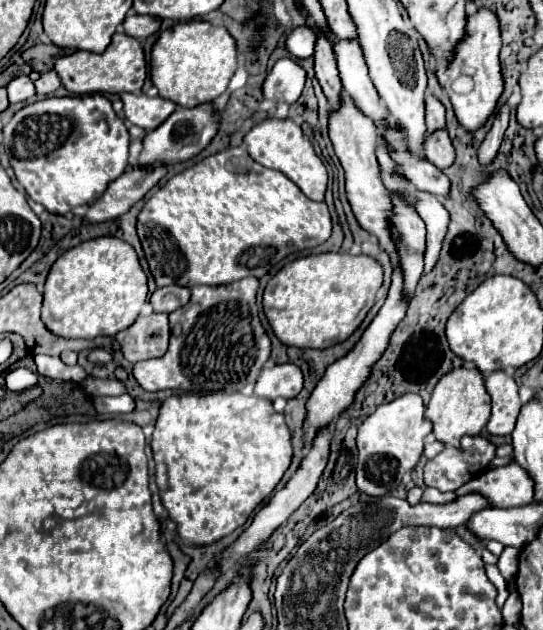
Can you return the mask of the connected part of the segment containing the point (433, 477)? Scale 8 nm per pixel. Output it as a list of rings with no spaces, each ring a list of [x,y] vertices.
[[[481,435],[465,437],[461,441],[461,449],[447,445],[437,457],[425,463],[423,481],[427,487],[435,487],[439,491],[455,491],[469,479],[481,475],[493,457],[495,445],[487,439]]]

